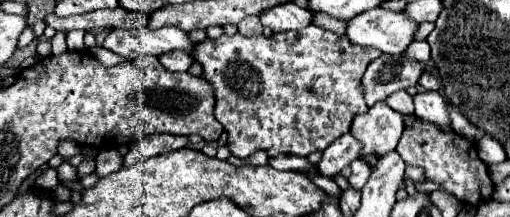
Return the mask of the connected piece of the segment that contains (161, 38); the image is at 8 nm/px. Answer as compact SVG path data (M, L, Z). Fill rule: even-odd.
M172 26L150 30L150 28L134 28L134 30L112 30L106 40L104 48L124 56L124 58L138 58L138 56L160 56L170 50L186 50L192 52L194 44L188 40L184 30L176 30Z

